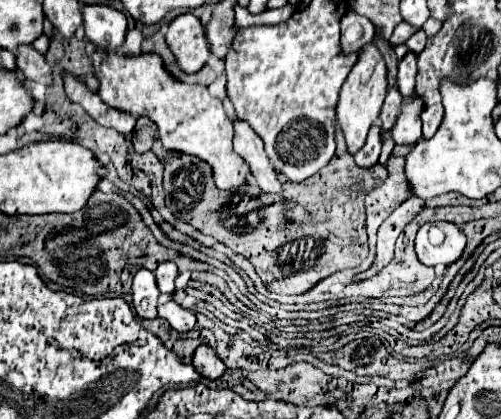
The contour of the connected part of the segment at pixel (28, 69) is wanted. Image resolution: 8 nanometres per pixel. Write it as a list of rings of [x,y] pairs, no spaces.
[[[20,45],[16,49],[16,67],[32,81],[42,81],[46,85],[52,83],[52,67],[46,63],[44,55],[40,55],[30,45]]]

